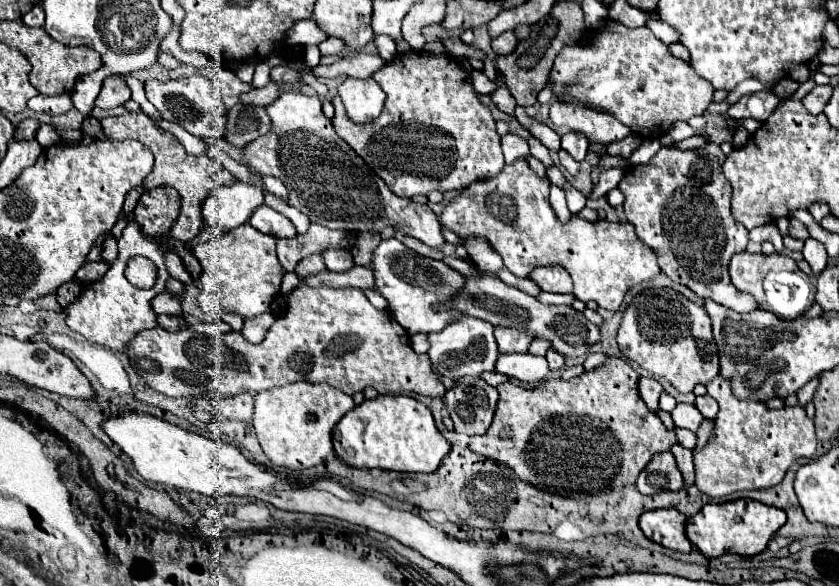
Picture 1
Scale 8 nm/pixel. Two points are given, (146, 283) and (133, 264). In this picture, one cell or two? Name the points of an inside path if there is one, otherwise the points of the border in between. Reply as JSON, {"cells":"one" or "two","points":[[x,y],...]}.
{"cells":"one","points":[[138,274]]}

